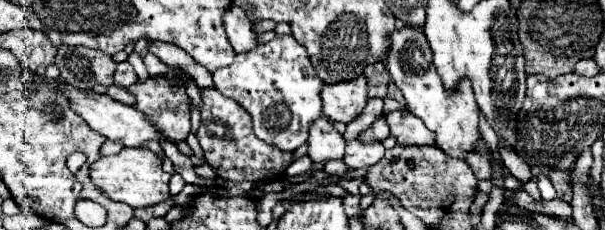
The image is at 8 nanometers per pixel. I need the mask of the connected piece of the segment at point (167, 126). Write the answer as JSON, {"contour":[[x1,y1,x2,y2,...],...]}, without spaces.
{"contour":[[170,67,168,73,148,77,146,81,130,85,130,89,126,89,126,91,136,97,134,107,138,107,142,113,146,113,170,141,182,141,190,133,190,97,186,93,188,81,192,81,190,75,186,75,178,67]]}

